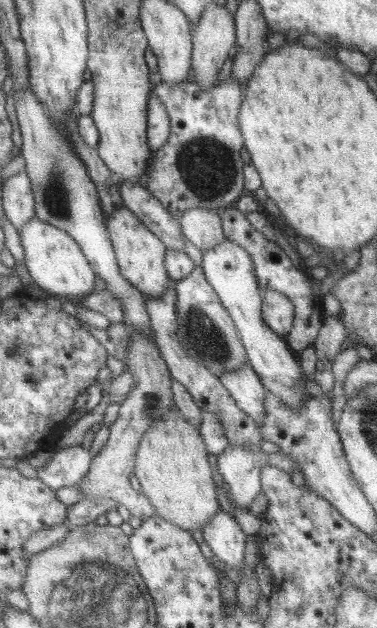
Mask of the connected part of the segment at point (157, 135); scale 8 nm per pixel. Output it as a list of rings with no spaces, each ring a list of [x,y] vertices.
[[[150,91],[147,98],[146,134],[151,153],[165,143],[169,132],[169,116],[165,113],[165,109],[161,107],[159,98]]]

